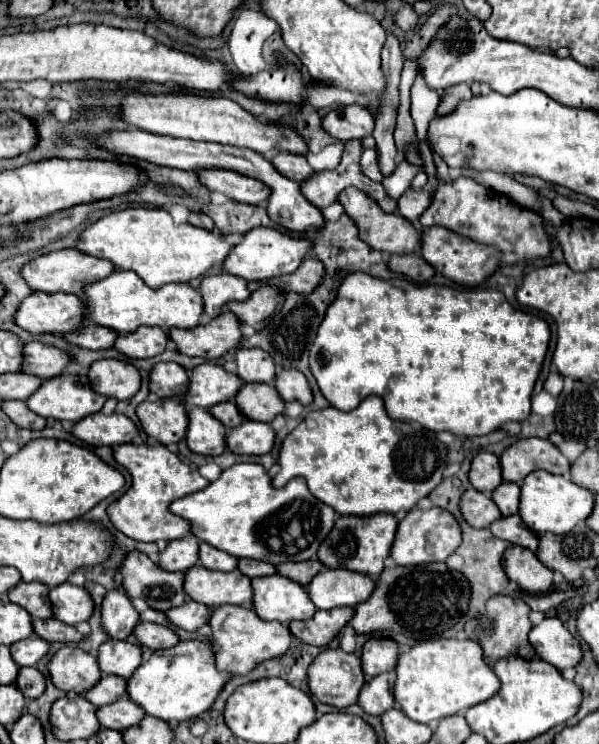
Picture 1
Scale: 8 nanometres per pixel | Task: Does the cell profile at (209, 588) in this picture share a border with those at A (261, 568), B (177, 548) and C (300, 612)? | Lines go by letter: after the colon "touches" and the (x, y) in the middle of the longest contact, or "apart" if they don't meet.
A: touches (243, 574)
B: touches (190, 568)
C: touches (252, 593)

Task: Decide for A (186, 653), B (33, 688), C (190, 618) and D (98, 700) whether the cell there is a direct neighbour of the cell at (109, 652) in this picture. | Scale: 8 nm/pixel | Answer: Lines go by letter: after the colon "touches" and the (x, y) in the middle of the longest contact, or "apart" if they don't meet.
A: touches (134, 670)
B: apart
C: apart
D: touches (116, 675)

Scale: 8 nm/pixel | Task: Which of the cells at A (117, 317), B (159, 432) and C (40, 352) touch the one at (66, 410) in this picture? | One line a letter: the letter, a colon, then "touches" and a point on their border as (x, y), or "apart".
A: apart
B: apart
C: touches (51, 377)

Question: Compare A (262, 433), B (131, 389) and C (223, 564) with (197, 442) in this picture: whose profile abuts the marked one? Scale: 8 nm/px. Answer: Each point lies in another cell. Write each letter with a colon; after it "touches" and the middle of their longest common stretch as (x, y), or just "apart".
A: touches (225, 440)
B: apart
C: apart

